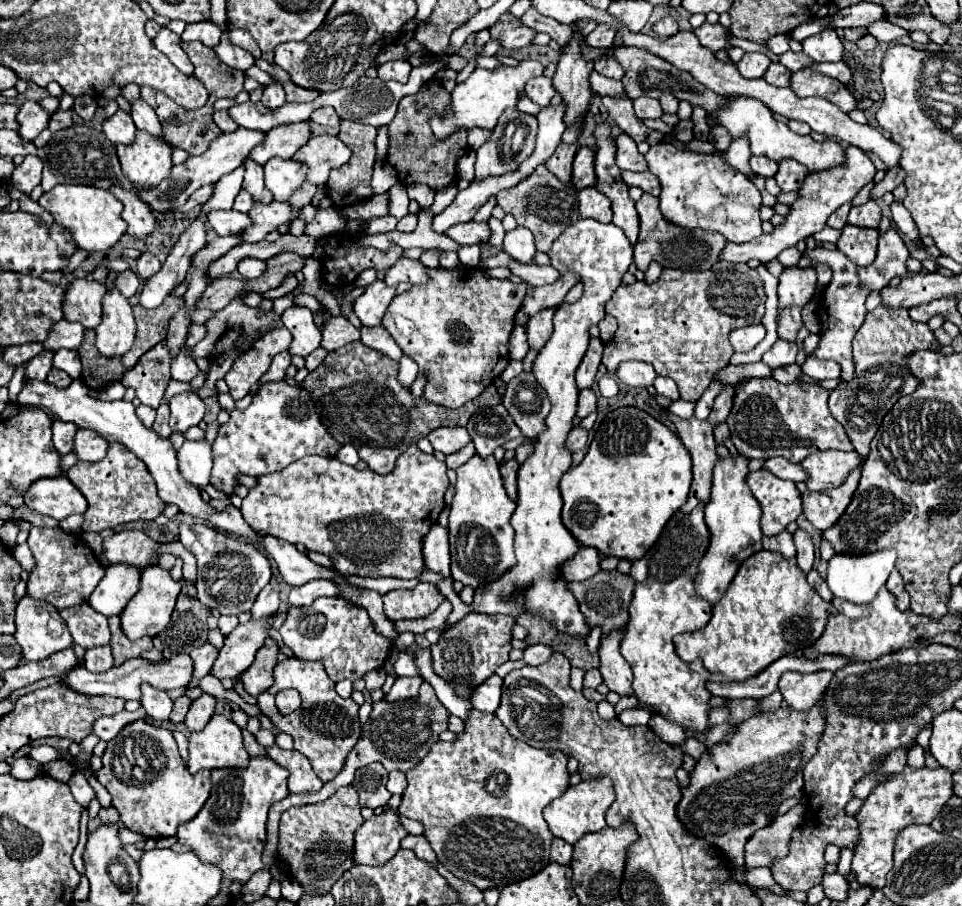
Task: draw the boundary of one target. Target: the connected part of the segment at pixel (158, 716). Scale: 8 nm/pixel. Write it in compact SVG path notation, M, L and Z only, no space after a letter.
M143 684L141 686L141 706L147 710L147 714L153 718L153 720L159 720L159 722L169 722L169 714L171 714L171 708L173 708L173 702L171 698L167 696L167 692L163 690L157 690L149 684Z

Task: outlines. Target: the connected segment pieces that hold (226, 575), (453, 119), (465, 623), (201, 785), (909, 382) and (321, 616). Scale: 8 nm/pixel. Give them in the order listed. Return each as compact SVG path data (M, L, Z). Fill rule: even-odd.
M205 524L179 526L181 544L197 558L197 598L209 608L219 610L219 614L241 614L251 610L257 594L271 580L271 564L255 544L241 538L233 538L221 530L213 530Z
M521 62L517 68L509 66L499 66L495 70L483 70L475 68L471 76L465 82L459 82L455 90L451 92L451 104L445 110L443 118L439 114L433 114L429 118L433 136L437 140L445 140L451 134L471 128L483 128L483 130L493 130L497 124L497 118L503 114L505 108L513 108L517 104L519 94L523 92L523 86L529 78L541 76L543 74L543 64L541 62Z
M467 614L463 620L457 624L449 626L437 644L431 646L431 656L433 656L433 670L449 680L461 696L469 698L473 688L477 684L485 682L491 674L495 674L497 666L509 660L509 650L511 650L511 630L513 630L513 616L505 614Z
M143 720L127 724L109 744L103 754L103 768L97 780L113 798L113 808L121 814L121 822L131 830L149 838L175 836L177 828L203 808L211 792L211 770L189 774L183 758L177 752L171 730L153 726Z
M877 306L873 312L867 314L865 324L853 340L853 362L859 370L853 374L851 382L841 382L829 396L829 410L833 418L845 428L845 434L849 436L857 454L869 454L869 444L881 424L881 416L885 414L887 398L893 398L895 402L921 384L911 374L907 366L907 356L917 350L929 350L933 342L933 330L927 324L911 320L907 308L889 310L885 306ZM875 368L879 368L879 372L873 372Z
M317 598L309 608L291 610L279 632L283 642L293 650L295 658L323 662L325 672L333 682L345 678L355 682L361 680L367 670L381 668L391 646L389 640L373 632L369 616L363 608L353 610L353 606L341 598Z

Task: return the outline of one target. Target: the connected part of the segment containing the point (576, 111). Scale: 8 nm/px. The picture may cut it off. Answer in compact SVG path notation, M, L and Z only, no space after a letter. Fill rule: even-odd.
M573 26L573 38L563 48L557 64L557 72L553 76L553 86L563 96L563 102L567 106L565 112L567 126L571 126L587 110L591 100L589 74L593 72L593 62L587 62L583 58L581 40L585 42L581 28Z

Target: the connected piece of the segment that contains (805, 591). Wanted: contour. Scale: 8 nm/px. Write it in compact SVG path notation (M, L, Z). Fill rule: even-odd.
M761 550L741 562L735 578L731 580L725 596L713 606L713 616L709 624L695 632L685 632L675 636L675 648L681 660L693 662L701 660L703 666L711 674L719 674L723 682L743 682L749 676L765 670L773 660L793 654L795 650L803 650L809 644L815 644L823 634L825 622L829 616L829 602L825 602L805 578L805 572L797 566L795 558L785 560L779 552Z

